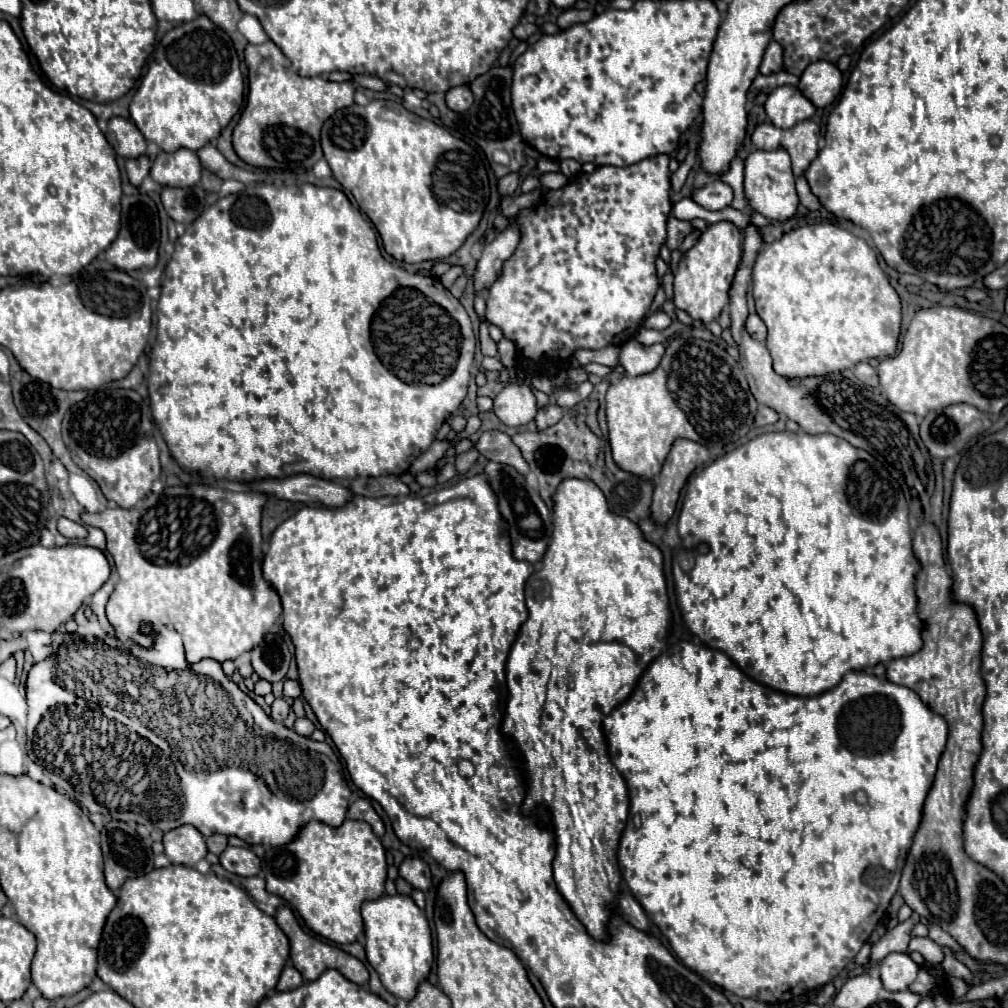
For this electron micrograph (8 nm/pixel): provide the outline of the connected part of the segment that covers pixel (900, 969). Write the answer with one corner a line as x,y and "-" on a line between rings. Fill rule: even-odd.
893,952
883,960
879,972
883,986
891,992
899,992
899,990
907,990
909,984
917,978
919,966
907,954

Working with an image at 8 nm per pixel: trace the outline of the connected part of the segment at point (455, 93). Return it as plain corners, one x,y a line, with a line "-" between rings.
457,86
457,88
447,90
445,100
447,100
447,106
453,112
465,112
473,104
473,94
471,94
471,88
469,86

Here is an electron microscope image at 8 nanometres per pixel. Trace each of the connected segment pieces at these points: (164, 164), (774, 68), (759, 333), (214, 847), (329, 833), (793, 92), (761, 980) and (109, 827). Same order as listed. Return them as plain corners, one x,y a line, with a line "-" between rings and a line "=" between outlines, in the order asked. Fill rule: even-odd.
179,148
175,152
159,152
151,166
151,176
159,186
195,186
201,180
199,156
187,148
=
771,40
767,50
765,50
759,72
761,74
773,74
773,72
779,72
779,70
783,70
783,46
779,46
779,42
=
751,314
749,318
747,318
747,332
755,338
755,340
759,340
759,342
765,342
765,338
767,338
767,328
765,328
765,324
763,324
763,320
757,316
757,314
=
213,834
213,836
209,836
205,842
207,842
209,852
213,852
213,854
217,854
217,856
227,848
227,836
221,836
221,834
=
311,820
303,824
297,832
295,840
289,844
269,848
263,858
263,872
267,874
267,892
281,896
287,900
297,912
303,916
305,924
319,936
337,942
337,944
351,944
363,932
363,918
361,918
361,904
365,900
375,900
385,892
385,878
387,878
387,862
385,850
379,838
373,834
371,826
363,820
345,820
341,826
331,828
319,820
=
779,86
767,96
765,102
767,116
779,128
791,128
797,122
811,118
815,110
815,104
807,100
797,86
=
683,642
679,652
661,654
649,664
633,694
605,716
603,732
609,742
611,760
629,788
629,816
641,816
639,828
635,828
629,818
619,842
619,870
627,888
685,966
727,992
767,1004
791,1002
827,984
847,968
867,942
897,892
901,868
911,848
913,834
919,828
923,802
947,742
947,722
943,716
923,704
913,690
877,678
875,674
847,672
835,688
819,696
791,696
751,680
727,654
691,642
-
857,792
867,796
865,802
855,800
=
109,820
101,830
101,850
111,890
121,888
127,878
137,878
153,870
153,852
137,834
133,822

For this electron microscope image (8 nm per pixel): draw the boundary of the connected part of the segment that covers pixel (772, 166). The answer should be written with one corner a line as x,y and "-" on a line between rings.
785,148
755,150
747,156
745,160
745,198
755,212
763,214
769,220
785,222
795,214
799,206
799,198
795,192
795,176
791,172
791,158

